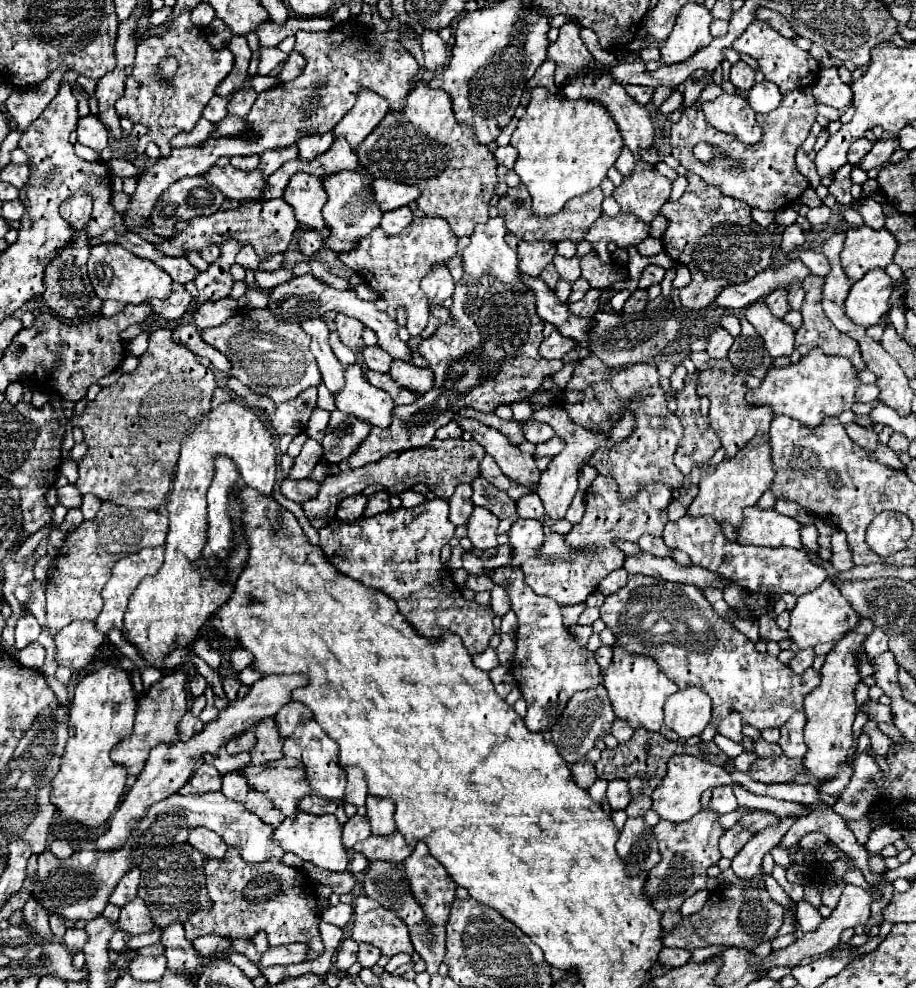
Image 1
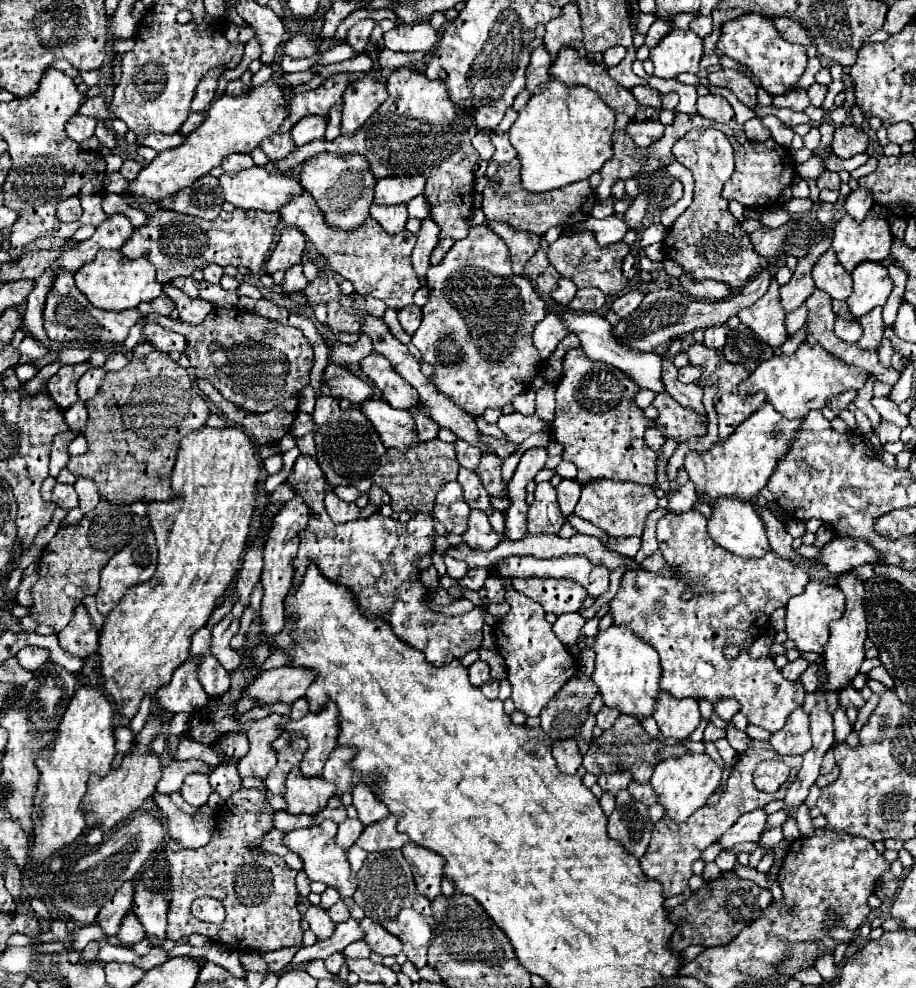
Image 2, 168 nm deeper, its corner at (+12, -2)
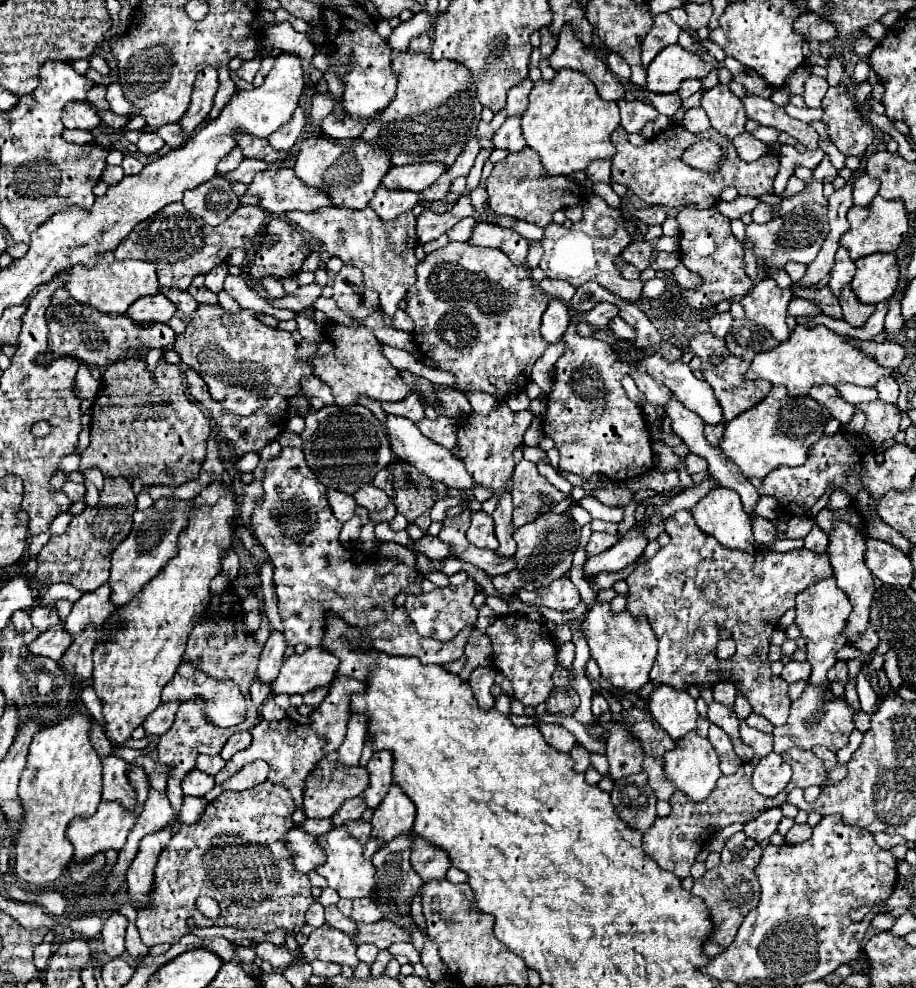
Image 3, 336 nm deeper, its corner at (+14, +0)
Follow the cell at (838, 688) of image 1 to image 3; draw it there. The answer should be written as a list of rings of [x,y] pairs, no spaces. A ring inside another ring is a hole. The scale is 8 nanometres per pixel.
[[[835,522],[833,524],[833,532],[829,534],[829,558],[831,558],[831,566],[833,566],[833,576],[837,578],[837,586],[849,596],[853,610],[847,618],[847,626],[843,630],[843,634],[847,636],[847,644],[855,642],[869,626],[869,606],[871,606],[871,598],[875,592],[875,584],[873,584],[873,574],[869,572],[869,568],[863,562],[863,552],[865,552],[865,536],[863,532],[855,530],[853,526],[845,524],[845,522]]]

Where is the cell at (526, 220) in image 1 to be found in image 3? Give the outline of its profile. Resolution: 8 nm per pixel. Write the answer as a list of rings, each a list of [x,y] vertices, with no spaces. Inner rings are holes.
[[[523,148],[517,154],[509,154],[505,160],[493,166],[491,176],[487,178],[489,192],[489,208],[495,214],[509,214],[521,220],[527,220],[539,228],[547,228],[557,210],[565,210],[569,206],[583,202],[583,186],[571,178],[545,178],[541,174],[541,160],[535,150]]]

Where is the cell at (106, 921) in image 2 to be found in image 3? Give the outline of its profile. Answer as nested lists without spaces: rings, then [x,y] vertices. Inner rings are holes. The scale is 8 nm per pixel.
[[[111,912],[103,924],[101,936],[105,944],[105,952],[109,956],[121,956],[125,952],[125,928],[127,928],[127,916],[121,912]]]

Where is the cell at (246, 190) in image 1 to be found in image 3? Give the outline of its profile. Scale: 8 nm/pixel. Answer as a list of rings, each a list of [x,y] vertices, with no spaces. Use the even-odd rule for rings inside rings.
[[[271,168],[257,172],[247,184],[247,196],[259,196],[259,206],[273,214],[289,210],[317,210],[331,204],[321,190],[307,188],[291,168]]]

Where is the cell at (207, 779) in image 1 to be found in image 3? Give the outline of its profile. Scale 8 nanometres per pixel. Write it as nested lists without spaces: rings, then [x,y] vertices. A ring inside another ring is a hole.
[[[193,768],[193,770],[183,778],[183,792],[185,792],[187,796],[203,798],[213,786],[215,786],[213,776],[209,776],[209,774],[205,774],[205,772],[199,772],[197,768]]]

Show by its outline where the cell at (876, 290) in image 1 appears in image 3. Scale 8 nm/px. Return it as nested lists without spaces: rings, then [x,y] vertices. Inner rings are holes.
[[[871,254],[865,258],[859,258],[855,262],[857,266],[857,274],[851,282],[851,288],[855,292],[855,296],[859,298],[859,302],[863,304],[879,304],[881,300],[889,300],[897,288],[897,280],[899,280],[899,270],[897,270],[897,258],[895,254]]]

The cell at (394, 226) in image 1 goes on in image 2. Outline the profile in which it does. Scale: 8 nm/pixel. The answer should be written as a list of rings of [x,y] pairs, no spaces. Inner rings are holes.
[[[373,204],[371,206],[371,216],[387,230],[389,234],[401,232],[405,228],[405,222],[409,218],[407,214],[407,204],[397,204],[397,206],[383,206],[383,204]]]

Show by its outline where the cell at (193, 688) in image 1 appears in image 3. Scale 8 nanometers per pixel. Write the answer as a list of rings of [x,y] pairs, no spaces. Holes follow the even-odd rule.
[[[169,700],[169,702],[161,702],[157,706],[157,710],[153,710],[145,722],[143,722],[143,728],[149,732],[149,734],[155,734],[155,736],[161,736],[165,734],[171,724],[173,724],[173,718],[175,718],[175,712],[179,708],[179,700]]]

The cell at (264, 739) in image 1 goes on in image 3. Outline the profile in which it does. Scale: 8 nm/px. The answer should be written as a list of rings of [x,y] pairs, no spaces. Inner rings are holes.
[[[255,760],[247,766],[243,766],[237,774],[233,774],[227,782],[223,782],[225,790],[249,790],[251,786],[257,786],[267,780],[269,764],[263,760]]]

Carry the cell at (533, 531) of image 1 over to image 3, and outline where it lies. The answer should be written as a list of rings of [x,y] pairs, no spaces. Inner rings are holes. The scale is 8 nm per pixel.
[[[521,460],[515,466],[511,492],[513,492],[513,504],[515,504],[515,510],[513,510],[515,528],[533,520],[535,514],[549,510],[543,496],[553,502],[559,502],[563,498],[563,494],[537,472],[537,464],[527,460]]]

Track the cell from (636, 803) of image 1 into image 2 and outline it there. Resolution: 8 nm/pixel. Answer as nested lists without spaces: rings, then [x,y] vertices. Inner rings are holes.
[[[631,782],[631,784],[629,784],[629,790],[631,790],[631,794],[635,796],[635,800],[641,800],[641,802],[647,804],[647,806],[657,804],[657,800],[655,800],[655,790],[653,790],[649,784],[635,784],[635,782]]]

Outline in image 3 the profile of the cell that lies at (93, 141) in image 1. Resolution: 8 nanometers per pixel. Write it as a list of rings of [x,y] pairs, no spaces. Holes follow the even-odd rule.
[[[69,102],[63,110],[63,124],[71,130],[93,130],[101,126],[101,120],[87,102]]]

